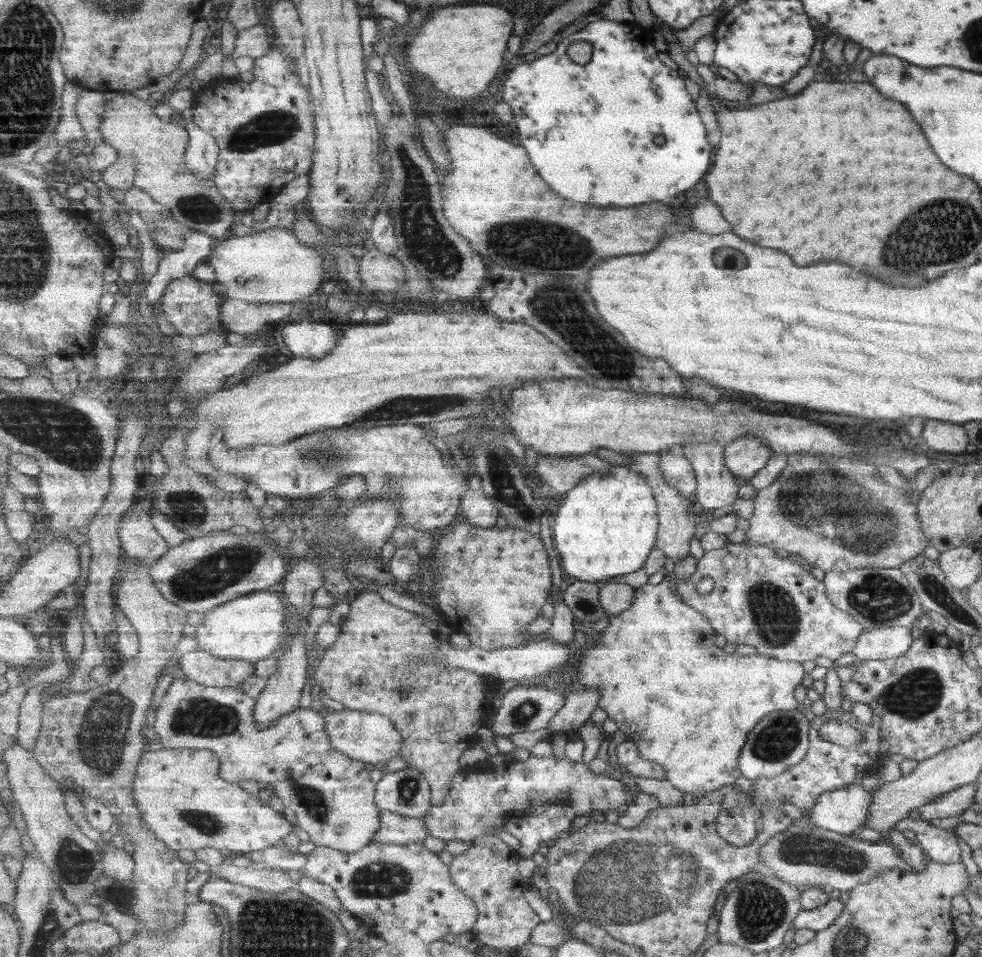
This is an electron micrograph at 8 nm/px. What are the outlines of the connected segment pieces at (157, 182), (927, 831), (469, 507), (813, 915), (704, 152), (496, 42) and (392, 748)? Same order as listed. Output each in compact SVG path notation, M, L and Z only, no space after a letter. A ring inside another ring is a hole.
M120 93L115 99L105 103L105 111L102 115L103 121L100 130L103 134L104 142L110 143L115 149L118 149L121 158L131 159L136 157L139 160L137 164L137 181L140 188L143 188L160 204L168 207L172 211L175 220L188 227L188 230L202 231L216 239L226 240L236 223L242 215L237 211L220 192L215 179L202 180L194 171L189 168L187 163L188 147L191 146L191 132L176 122L164 122L160 116L154 112L155 103L151 100L142 100L133 93Z
M910 817L898 821L894 828L902 832L914 831L917 838L916 843L926 854L928 860L944 865L961 862L960 847L957 843L959 835L952 830L944 830L944 828L935 827L929 822Z
M483 489L470 490L463 498L462 514L468 521L482 528L494 528L501 516L495 500Z
M829 899L826 904L812 910L802 909L795 920L792 921L791 928L795 930L801 928L819 930L828 928L834 924L836 918L840 916L845 903L840 899Z
M608 19L590 21L581 31L566 38L560 38L558 47L553 53L516 65L513 70L514 72L507 78L508 82L505 82L504 101L514 108L516 122L518 122L518 128L522 134L522 144L528 148L528 152L532 152L532 160L536 160L536 168L540 168L540 172L544 172L544 180L548 180L548 184L552 184L552 188L556 188L556 192L560 192L562 196L568 196L570 200L584 202L584 204L592 202L598 206L614 206L614 208L648 204L648 202L662 202L666 198L678 196L678 194L698 186L700 178L708 172L708 168L710 168L710 144L706 140L706 128L700 122L700 110L696 106L695 97L691 95L687 87L684 73L680 69L673 70L668 64L664 64L660 60L660 50L654 45L652 31L642 28L637 22L626 24ZM579 40L594 44L594 60L586 66L576 64L569 53L570 46ZM658 136L666 136L668 142L664 146L658 146L656 144Z
M477 4L448 5L434 12L432 19L425 21L416 35L406 41L406 52L409 55L409 62L421 77L430 78L434 87L445 92L448 97L455 96L458 101L464 102L486 92L500 74L506 60L506 52L510 49L508 44L514 34L514 26L516 18L506 8Z
M355 709L336 712L328 710L324 715L329 732L328 736L330 736L332 744L335 744L336 749L352 759L383 768L391 760L398 757L402 747L404 747L404 738L400 734L401 732L388 716L367 711L356 711Z

